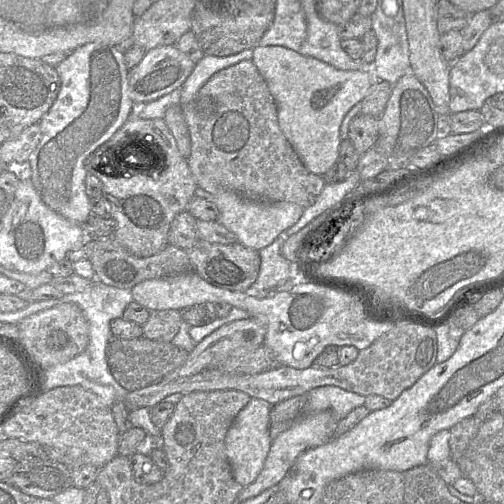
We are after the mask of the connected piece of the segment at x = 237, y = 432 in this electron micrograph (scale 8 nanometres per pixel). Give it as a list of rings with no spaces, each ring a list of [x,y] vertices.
[[[251,398],[249,403],[237,414],[226,434],[227,459],[235,480],[243,487],[247,487],[255,481],[271,448],[270,411],[272,406],[266,400]]]

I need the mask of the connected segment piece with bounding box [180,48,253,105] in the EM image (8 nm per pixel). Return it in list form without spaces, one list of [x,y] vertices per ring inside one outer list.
[[[245,49],[236,54],[229,56],[204,56],[194,67],[193,72],[184,81],[181,89],[181,105],[190,102],[201,87],[217,72],[237,64],[243,60],[251,60],[253,57],[253,49]]]

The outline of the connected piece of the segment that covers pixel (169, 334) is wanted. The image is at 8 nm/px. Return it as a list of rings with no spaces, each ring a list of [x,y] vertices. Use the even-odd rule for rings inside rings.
[[[180,310],[149,311],[148,321],[142,325],[143,337],[160,342],[171,342],[183,322]]]

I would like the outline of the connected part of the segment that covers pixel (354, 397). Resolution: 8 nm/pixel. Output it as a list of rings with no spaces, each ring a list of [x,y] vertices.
[[[321,386],[306,394],[304,414],[330,410],[339,421],[354,408],[364,405],[365,397],[337,386]]]

